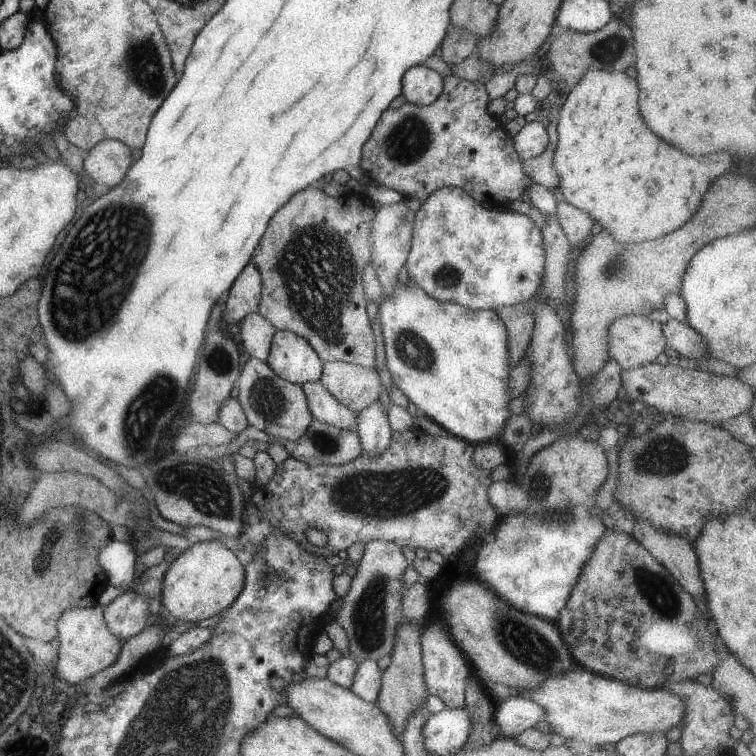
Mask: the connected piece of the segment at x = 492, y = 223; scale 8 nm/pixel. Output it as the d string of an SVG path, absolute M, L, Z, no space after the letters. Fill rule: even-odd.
M444 187L436 189L421 205L415 214L415 223L412 231L412 244L410 252L405 262L412 284L426 291L439 301L456 303L472 310L497 309L498 307L514 306L518 303L530 302L537 294L537 289L541 284L541 279L545 273L545 244L543 232L532 217L526 216L521 212L497 211L496 209L487 209L465 190L458 187Z

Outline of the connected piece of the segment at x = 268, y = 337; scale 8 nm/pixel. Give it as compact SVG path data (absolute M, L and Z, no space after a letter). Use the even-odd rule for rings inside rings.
M260 313L247 314L241 323L242 346L251 357L266 361L277 328Z

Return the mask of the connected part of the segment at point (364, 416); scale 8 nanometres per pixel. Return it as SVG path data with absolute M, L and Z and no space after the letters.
M380 400L358 413L357 433L361 440L360 455L376 459L386 452L391 441L391 426Z

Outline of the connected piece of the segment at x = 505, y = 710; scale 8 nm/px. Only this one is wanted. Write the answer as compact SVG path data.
M516 696L497 704L493 719L498 724L500 736L515 738L539 722L544 713L539 704Z

